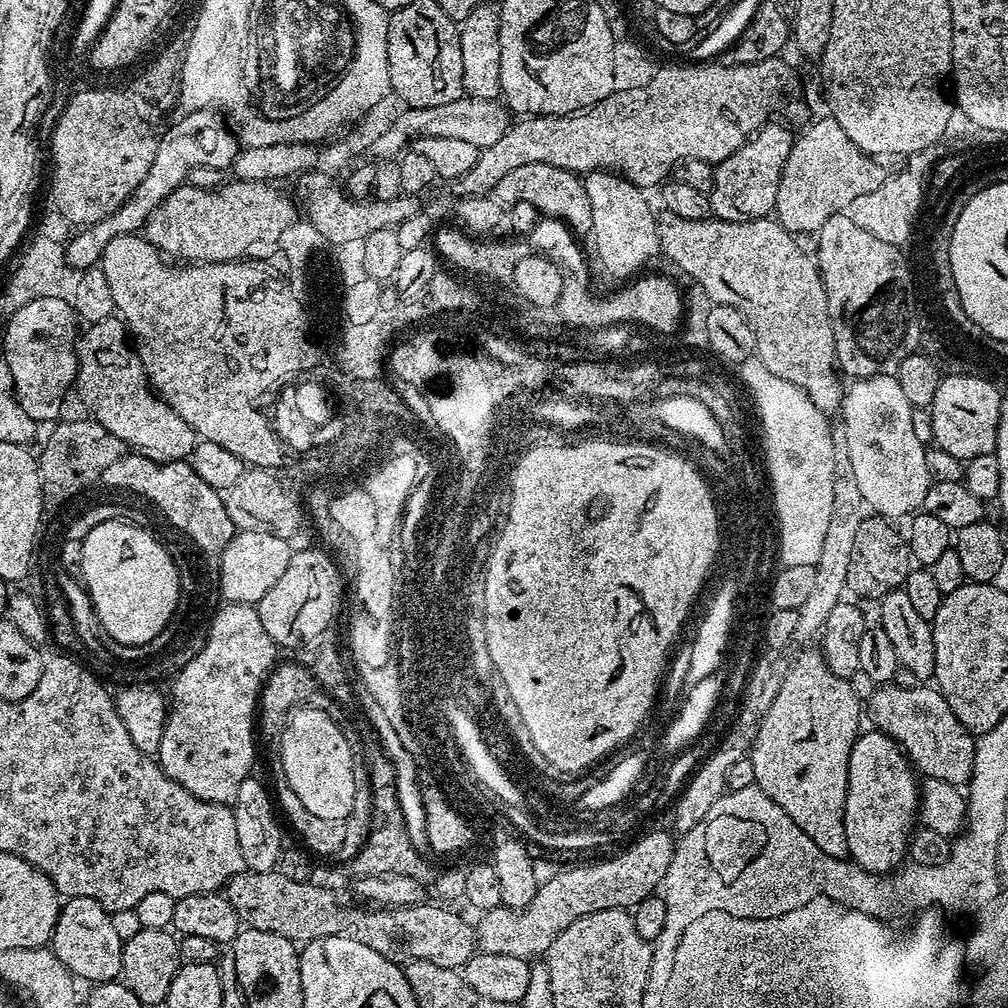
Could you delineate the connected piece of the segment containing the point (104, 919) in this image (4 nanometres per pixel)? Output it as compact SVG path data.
M69 896L61 903L50 947L53 954L68 967L73 977L81 981L92 980L93 985L98 985L115 981L119 977L124 941L120 940L118 933L114 931L112 913L94 902L94 898Z

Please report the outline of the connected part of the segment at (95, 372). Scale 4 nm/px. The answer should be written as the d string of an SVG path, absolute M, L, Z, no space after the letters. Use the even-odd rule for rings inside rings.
M113 314L97 324L89 324L83 329L76 342L76 382L75 391L80 391L80 400L88 407L87 415L101 423L110 435L117 436L131 451L151 460L187 461L197 442L196 431L165 400L160 399L148 383L142 362L130 343L130 333L121 317Z

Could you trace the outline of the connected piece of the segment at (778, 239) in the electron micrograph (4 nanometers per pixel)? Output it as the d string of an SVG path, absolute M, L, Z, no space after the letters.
M664 212L658 223L661 253L665 257L668 255L692 279L695 287L712 299L713 304L729 304L742 310L754 330L755 355L764 363L766 370L778 374L778 378L786 378L786 382L794 382L794 386L802 389L818 410L825 414L835 413L841 407L842 385L841 377L834 371L837 367L836 342L828 317L826 290L815 259L796 245L797 237L784 229L776 218L726 222L715 218L678 218L678 214Z

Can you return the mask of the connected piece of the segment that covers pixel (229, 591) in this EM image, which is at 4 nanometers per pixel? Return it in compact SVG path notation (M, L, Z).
M237 531L230 546L226 546L222 554L219 595L230 604L254 606L266 595L266 590L270 590L270 586L274 586L274 582L282 578L286 566L290 566L293 551L293 545L289 541L274 534Z

